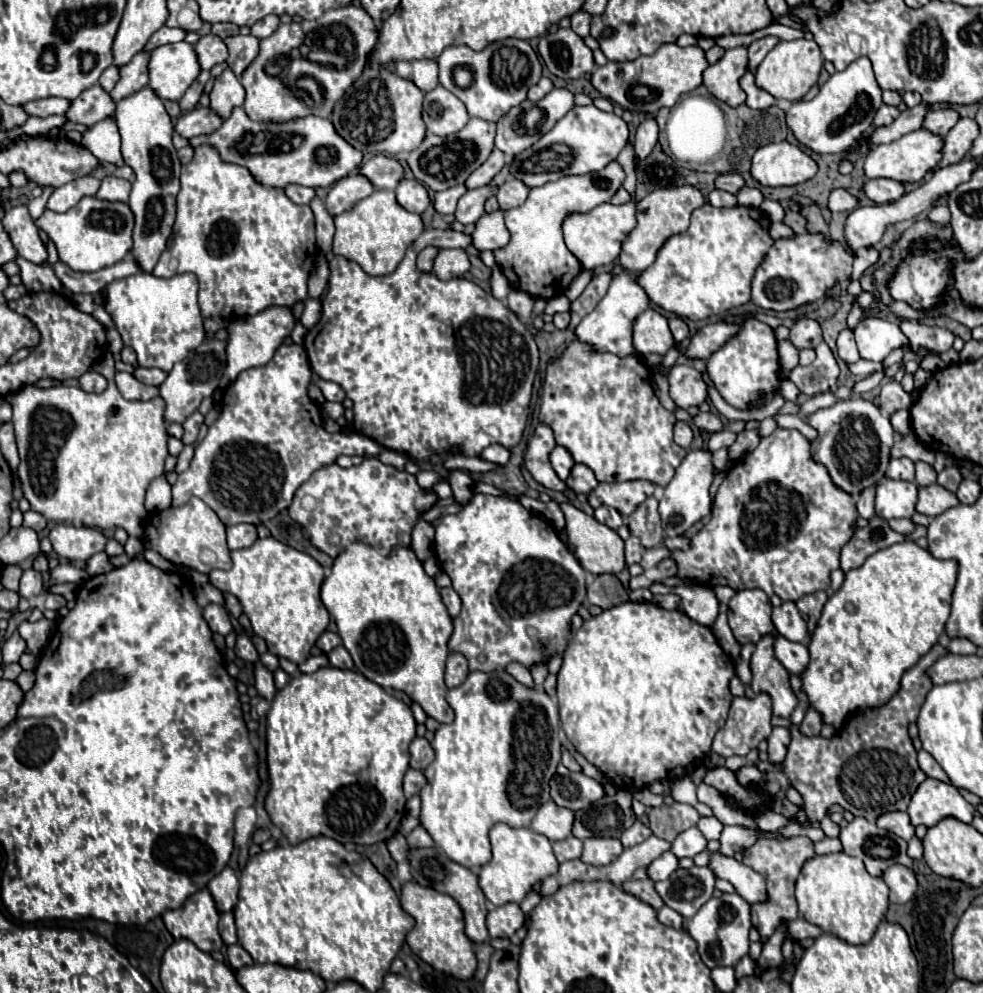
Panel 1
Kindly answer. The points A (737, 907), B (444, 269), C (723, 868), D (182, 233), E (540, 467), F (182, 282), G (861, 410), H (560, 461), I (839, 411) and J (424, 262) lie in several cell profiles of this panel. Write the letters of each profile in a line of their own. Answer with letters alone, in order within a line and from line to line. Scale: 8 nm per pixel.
A
B
C
D
E
F
G I
H
J

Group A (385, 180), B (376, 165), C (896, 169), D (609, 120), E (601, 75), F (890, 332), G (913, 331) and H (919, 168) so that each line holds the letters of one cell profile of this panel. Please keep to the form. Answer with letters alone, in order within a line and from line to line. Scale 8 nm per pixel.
A B
C H
D
E
F
G

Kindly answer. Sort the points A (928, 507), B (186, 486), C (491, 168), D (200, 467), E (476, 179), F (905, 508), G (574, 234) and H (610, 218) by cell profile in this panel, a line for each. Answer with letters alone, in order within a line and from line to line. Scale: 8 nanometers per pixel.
A
B D
C E
F
G H

